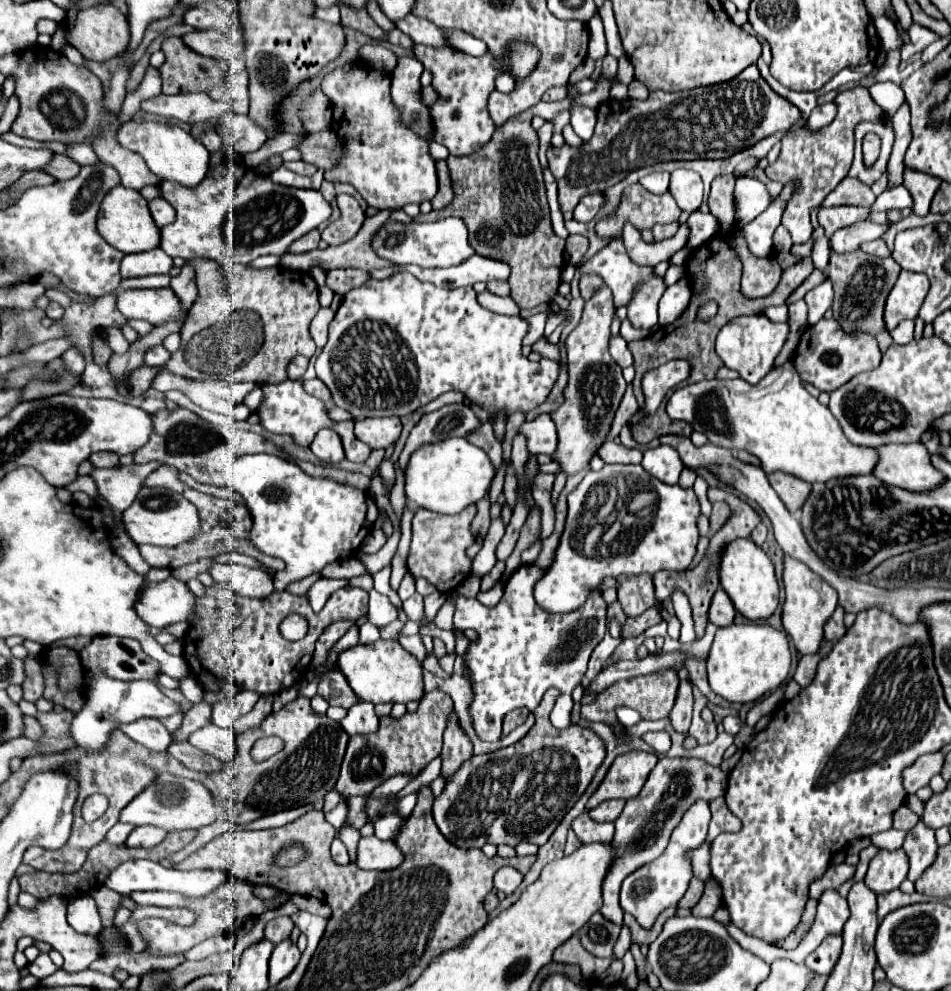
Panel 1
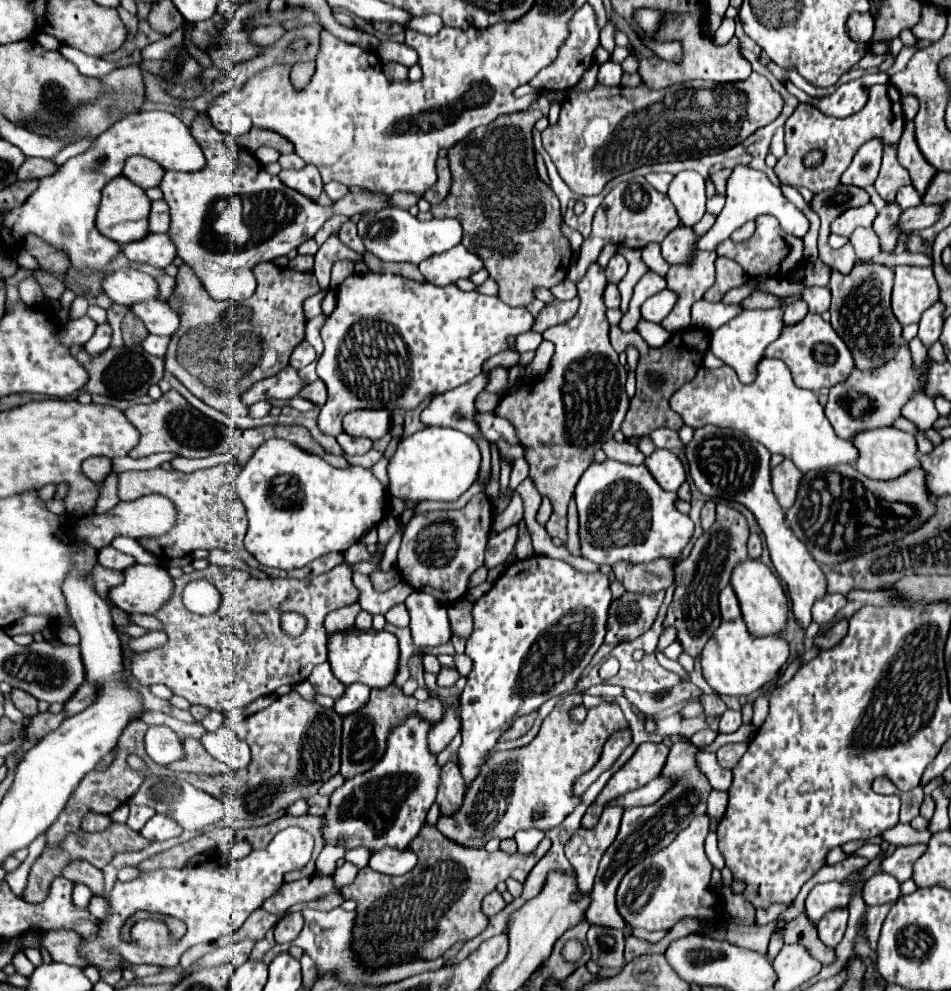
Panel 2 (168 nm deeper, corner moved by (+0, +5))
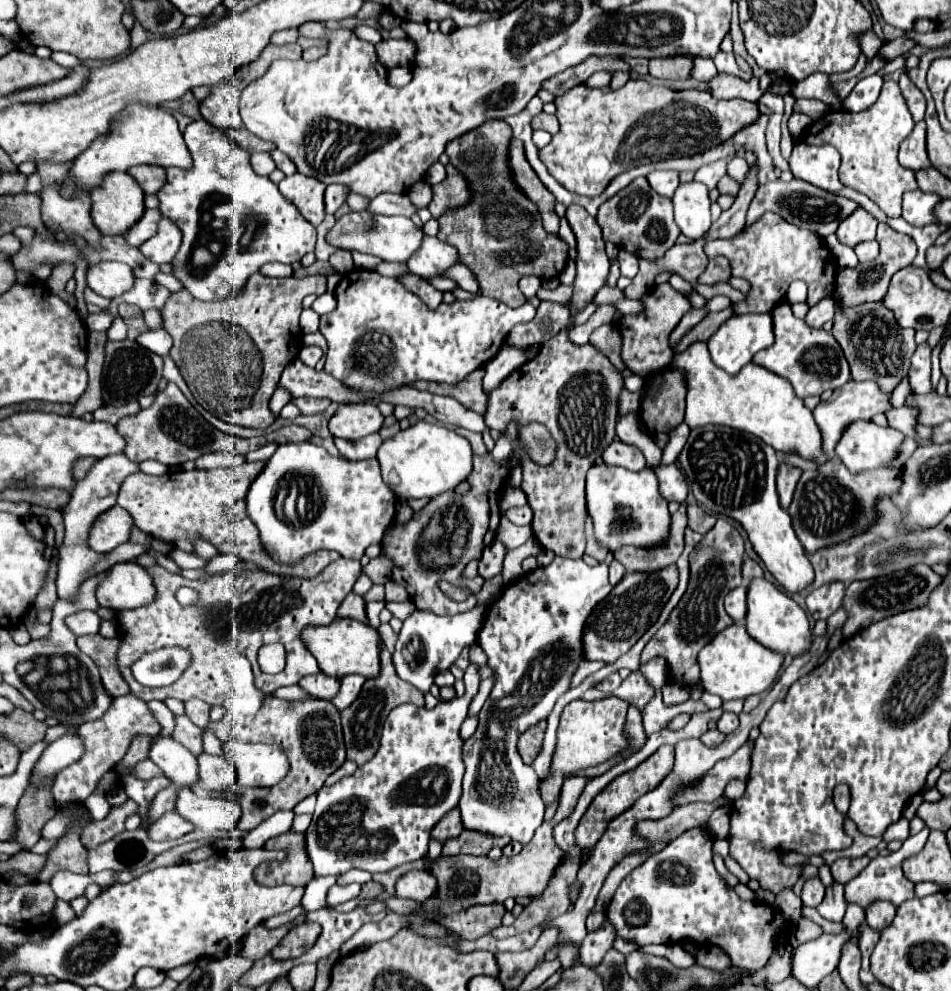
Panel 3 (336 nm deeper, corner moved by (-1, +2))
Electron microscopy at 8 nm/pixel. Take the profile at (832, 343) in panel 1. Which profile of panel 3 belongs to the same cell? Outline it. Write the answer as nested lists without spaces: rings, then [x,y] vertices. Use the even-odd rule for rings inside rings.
[[[781,303],[771,311],[775,343],[769,349],[759,351],[753,357],[753,363],[773,371],[779,377],[785,377],[799,399],[821,395],[827,389],[837,389],[851,379],[847,359],[839,343],[825,329],[811,329],[803,319],[797,319],[791,311],[791,305]]]

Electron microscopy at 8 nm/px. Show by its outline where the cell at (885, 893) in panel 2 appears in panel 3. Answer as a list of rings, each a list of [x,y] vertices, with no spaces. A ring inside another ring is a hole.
[[[879,901],[879,903],[873,903],[867,911],[867,925],[873,929],[873,931],[883,931],[895,917],[895,907],[887,901]]]

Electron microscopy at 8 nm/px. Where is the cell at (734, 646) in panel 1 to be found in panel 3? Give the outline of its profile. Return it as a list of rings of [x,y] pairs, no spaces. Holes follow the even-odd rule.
[[[733,623],[731,627],[717,633],[717,637],[713,637],[713,641],[699,651],[697,663],[701,669],[703,689],[711,695],[719,695],[723,701],[729,701],[767,691],[777,679],[777,673],[783,665],[783,655],[771,653],[761,643],[757,643],[743,625]]]

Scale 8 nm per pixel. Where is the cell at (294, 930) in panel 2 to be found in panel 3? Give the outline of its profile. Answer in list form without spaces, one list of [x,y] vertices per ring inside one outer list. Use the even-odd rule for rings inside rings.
[[[305,921],[295,929],[291,929],[291,933],[287,933],[287,937],[271,951],[271,957],[277,961],[301,957],[307,949],[313,947],[313,941],[317,941],[319,935],[321,935],[321,925]]]

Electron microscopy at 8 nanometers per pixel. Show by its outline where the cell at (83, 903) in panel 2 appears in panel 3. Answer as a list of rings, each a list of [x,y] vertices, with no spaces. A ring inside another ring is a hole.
[[[59,871],[49,881],[53,893],[63,901],[71,901],[75,897],[81,897],[85,887],[91,883],[97,883],[97,875],[77,875],[71,871]]]

